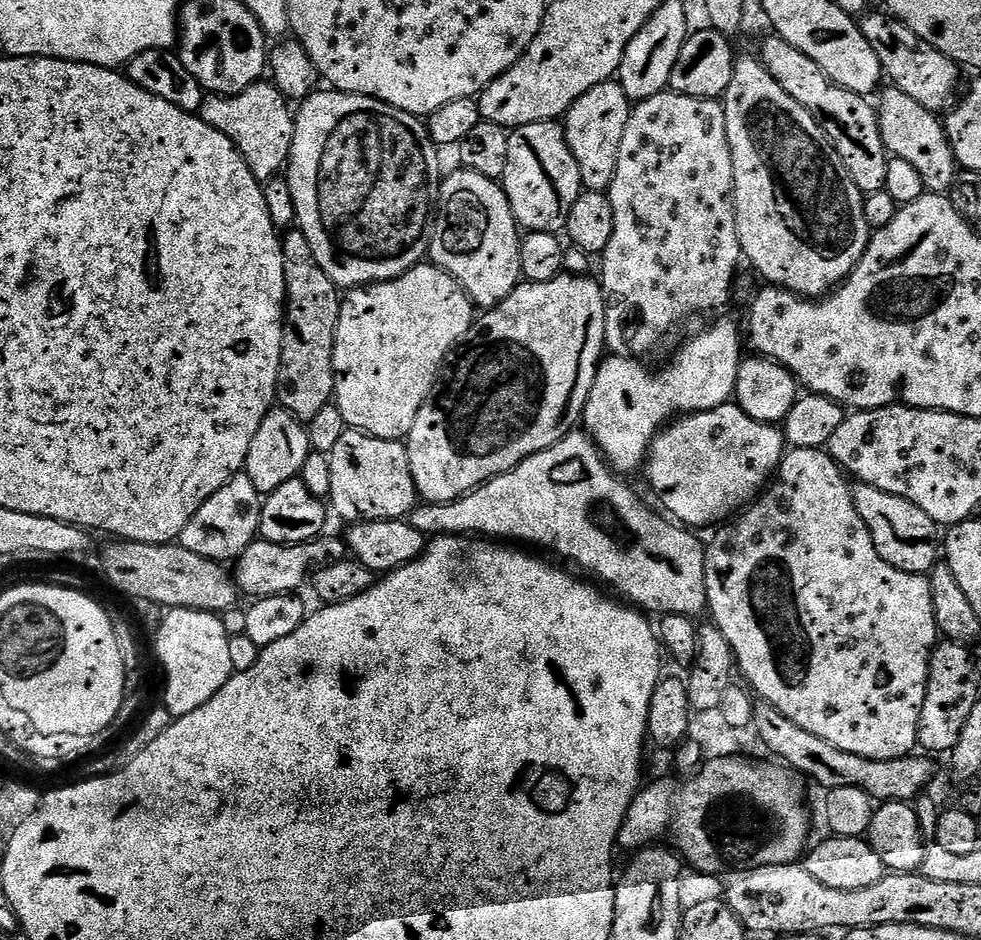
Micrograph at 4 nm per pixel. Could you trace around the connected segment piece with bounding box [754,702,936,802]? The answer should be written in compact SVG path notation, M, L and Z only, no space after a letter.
M767 702L755 705L754 732L781 756L777 757L787 767L796 769L809 781L817 780L822 786L821 789L854 786L866 790L866 794L870 794L876 802L915 801L936 772L935 766L928 761L931 759L924 754L919 754L920 756L909 754L893 760L875 760L862 758L862 754L850 754L846 750L838 750L838 746L826 742L826 738L818 738L818 734L810 734L810 730L802 730L798 722L790 722L786 714L782 714L773 704Z

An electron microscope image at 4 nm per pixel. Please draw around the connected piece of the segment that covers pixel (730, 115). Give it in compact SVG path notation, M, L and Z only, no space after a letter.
M755 55L744 56L735 61L732 66L732 81L726 86L722 97L724 113L726 114L726 138L730 142L730 158L734 162L734 190L732 201L736 203L736 225L738 226L738 238L740 239L740 250L745 261L752 263L752 268L769 285L780 288L788 288L796 295L805 298L823 298L833 291L837 286L847 280L848 275L854 270L862 258L862 254L868 248L870 229L866 222L864 213L865 193L854 186L854 178L846 170L838 150L833 146L832 141L824 133L823 127L814 119L802 105L773 78L761 64Z

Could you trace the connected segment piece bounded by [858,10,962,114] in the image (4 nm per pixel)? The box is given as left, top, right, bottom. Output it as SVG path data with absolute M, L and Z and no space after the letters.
M887 11L868 12L858 20L862 34L870 46L874 46L874 54L878 54L878 62L883 75L888 76L895 87L901 88L918 106L926 106L926 110L937 114L944 114L957 103L958 91L956 87L960 84L961 65L950 59L942 50L930 46L910 26Z

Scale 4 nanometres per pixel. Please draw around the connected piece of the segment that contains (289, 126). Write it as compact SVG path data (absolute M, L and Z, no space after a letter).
M264 83L251 84L233 96L205 95L198 113L200 119L214 126L214 130L226 134L226 138L235 142L254 178L261 182L273 180L287 169L296 129L294 108L289 97L275 83Z

